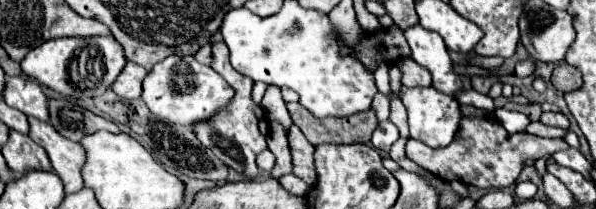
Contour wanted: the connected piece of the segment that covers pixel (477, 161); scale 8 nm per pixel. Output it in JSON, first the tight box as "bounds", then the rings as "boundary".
{"bounds":[407,117,569,189],"boundary":[[[463,117],[459,125],[459,137],[445,149],[433,149],[421,141],[407,141],[407,157],[419,167],[431,171],[443,181],[461,181],[485,189],[503,189],[515,183],[525,161],[535,161],[545,155],[565,151],[569,145],[563,139],[543,139],[531,133],[507,133],[495,117]]]}

